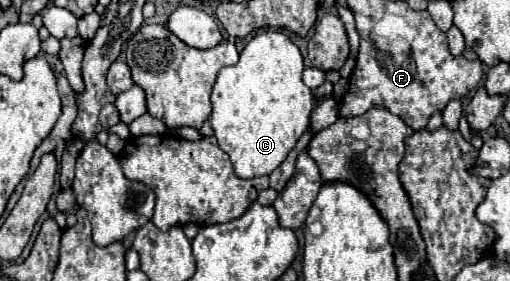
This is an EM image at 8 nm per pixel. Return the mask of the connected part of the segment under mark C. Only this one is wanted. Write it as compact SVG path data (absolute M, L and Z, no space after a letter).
M282 31L258 33L240 53L240 61L224 67L212 89L210 123L220 147L230 155L236 175L244 179L270 175L310 127L312 89L302 81L304 57Z

